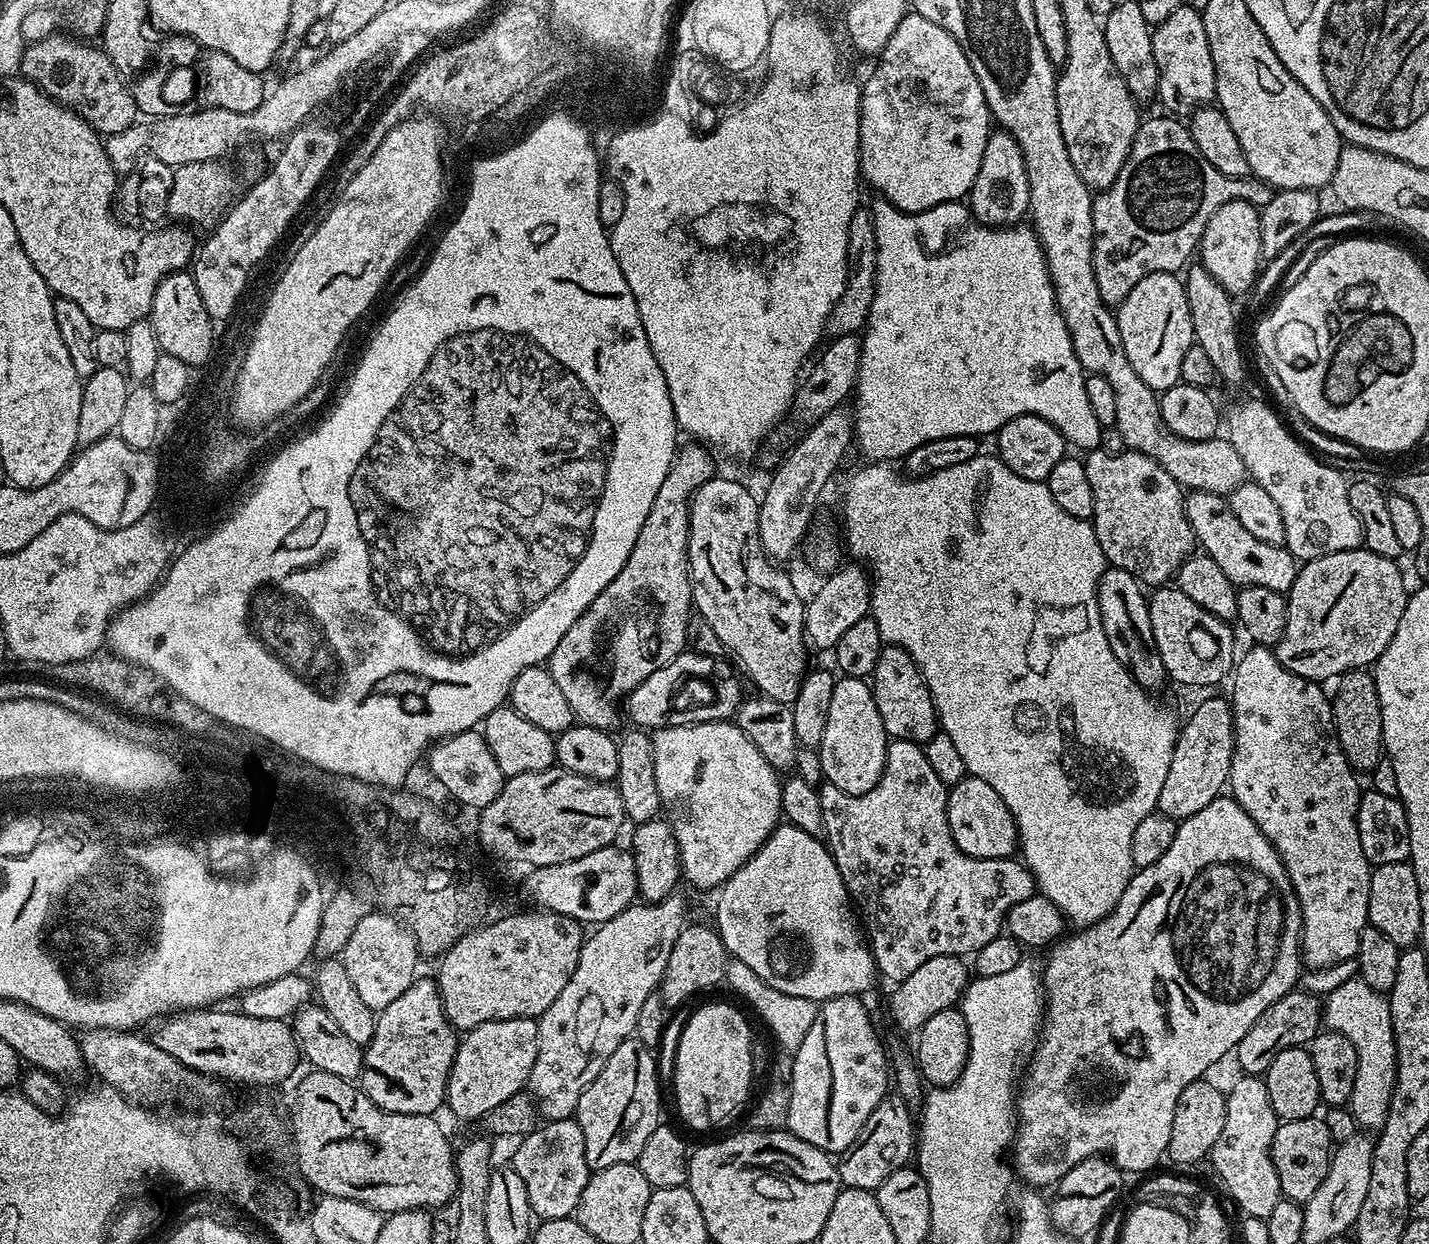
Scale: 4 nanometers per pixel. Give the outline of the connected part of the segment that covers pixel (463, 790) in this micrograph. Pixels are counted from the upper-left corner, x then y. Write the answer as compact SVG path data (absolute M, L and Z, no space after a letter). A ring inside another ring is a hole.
M479 731L459 732L437 740L426 753L426 765L434 772L435 777L446 786L448 796L460 804L469 804L473 810L484 808L500 793L502 777L490 746L486 746Z

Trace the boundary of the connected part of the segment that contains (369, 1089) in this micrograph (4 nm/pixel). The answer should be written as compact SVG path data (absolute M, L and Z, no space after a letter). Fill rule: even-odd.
M417 978L412 981L402 994L398 994L398 998L394 998L394 1002L390 1002L390 1006L379 1009L376 1017L376 1025L374 1026L374 1036L370 1038L368 1044L363 1045L364 1050L364 1065L358 1077L359 1087L365 1092L368 1097L373 1100L378 1107L383 1108L385 1112L397 1112L398 1114L422 1114L423 1116L430 1116L439 1113L439 1108L445 1103L444 1095L446 1094L446 1086L448 1085L448 1075L450 1074L450 1066L456 1057L456 1046L458 1043L457 1029L453 1028L452 1024L446 1018L444 1007L442 1006L442 998L440 991L436 985L435 979Z

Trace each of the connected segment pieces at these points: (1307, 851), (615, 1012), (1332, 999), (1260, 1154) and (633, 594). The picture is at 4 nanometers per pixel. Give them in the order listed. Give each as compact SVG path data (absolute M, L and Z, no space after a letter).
M1252 646L1249 649L1241 656L1239 653L1230 676L1234 722L1234 752L1228 775L1230 795L1250 818L1254 818L1288 871L1302 914L1300 950L1303 963L1307 967L1309 964L1312 968L1328 968L1339 960L1351 961L1360 945L1362 930L1369 927L1373 865L1369 864L1366 854L1362 854L1362 838L1358 838L1356 821L1362 787L1336 737L1329 693L1324 693L1317 681L1286 670L1271 647Z
M673 892L655 902L638 902L621 914L599 925L585 939L580 950L578 966L558 998L538 1017L538 1058L534 1058L534 1070L530 1070L527 1091L534 1097L538 1112L545 1121L566 1120L575 1113L578 1098L594 1078L606 1066L610 1054L622 1046L622 1042L635 1033L638 1010L646 998L653 995L664 976L670 950L678 940L678 934L686 923L686 904L678 892Z
M1362 979L1344 980L1322 1004L1322 1020L1331 1031L1354 1042L1358 1050L1358 1074L1350 1111L1357 1125L1364 1130L1380 1130L1387 1118L1396 1082L1396 1042L1390 1022L1390 1006L1385 993L1376 992Z
M1247 1074L1239 1077L1226 1092L1226 1126L1214 1142L1210 1165L1218 1179L1224 1183L1228 1196L1241 1208L1244 1216L1267 1220L1270 1210L1282 1199L1278 1170L1272 1161L1272 1143L1278 1117L1270 1106L1270 1094L1260 1076Z
M688 442L681 447L672 459L666 479L654 498L654 506L650 506L650 514L646 514L646 522L642 522L642 530L638 530L638 539L634 542L634 550L630 550L630 558L626 558L626 566L618 570L614 582L586 606L586 610L562 634L562 642L554 646L551 656L546 661L548 673L558 682L558 690L572 707L573 717L579 723L589 724L595 728L613 730L622 720L622 701L632 693L654 670L662 670L675 656L685 651L688 644L688 617L693 611L692 583L688 573L688 535L690 534L690 518L688 508L692 504L692 496L700 487L713 479L712 456L705 445L699 442Z

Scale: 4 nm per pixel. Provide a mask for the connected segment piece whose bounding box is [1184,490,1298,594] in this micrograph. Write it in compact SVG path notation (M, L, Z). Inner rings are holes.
M1206 490L1189 491L1184 497L1184 513L1203 555L1214 558L1214 562L1218 562L1218 567L1222 569L1222 574L1226 574L1232 584L1245 588L1266 586L1266 590L1285 594L1292 589L1298 571L1296 557L1279 544L1258 542L1258 538L1254 538L1254 534L1250 534L1250 530L1246 530L1238 518L1234 518L1225 497Z

